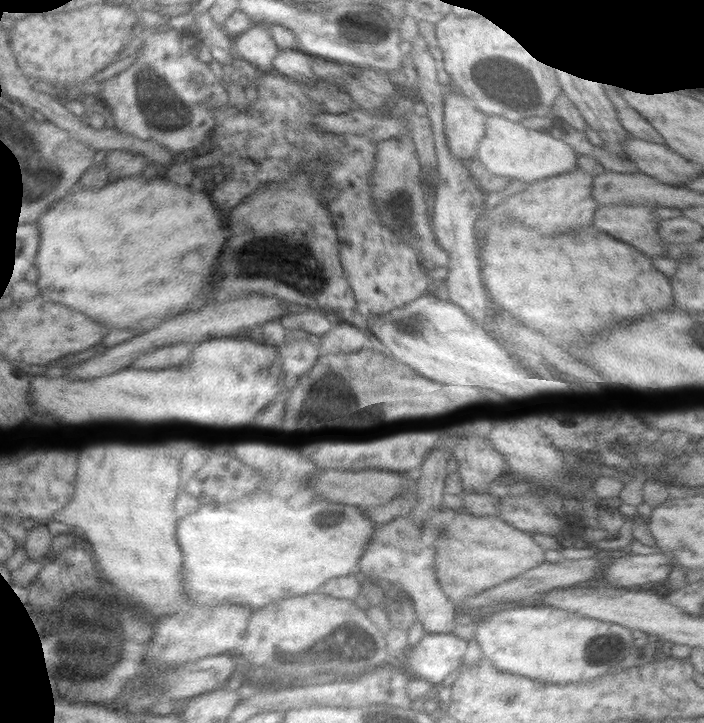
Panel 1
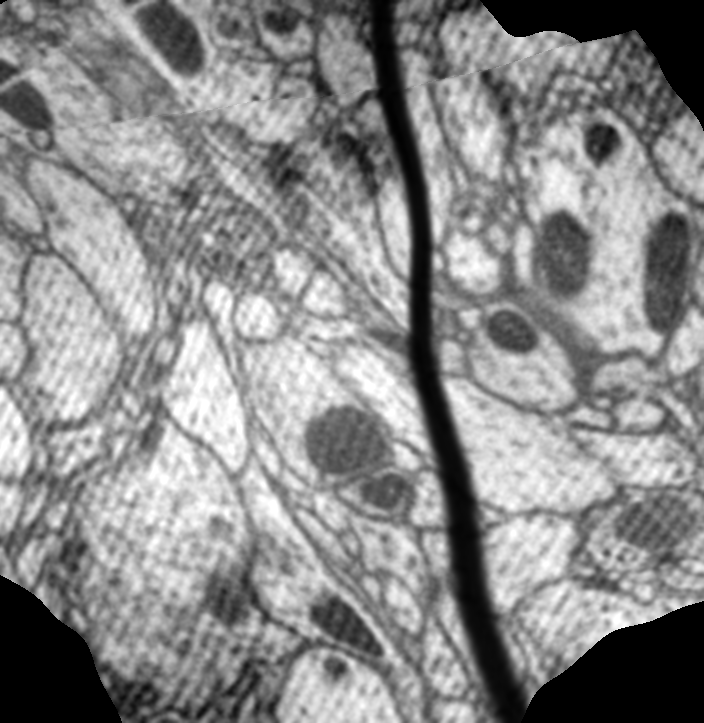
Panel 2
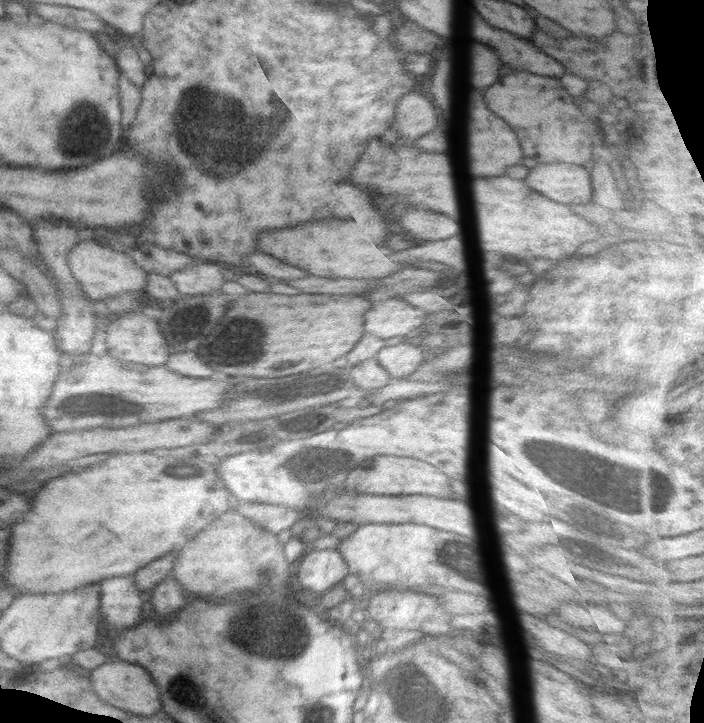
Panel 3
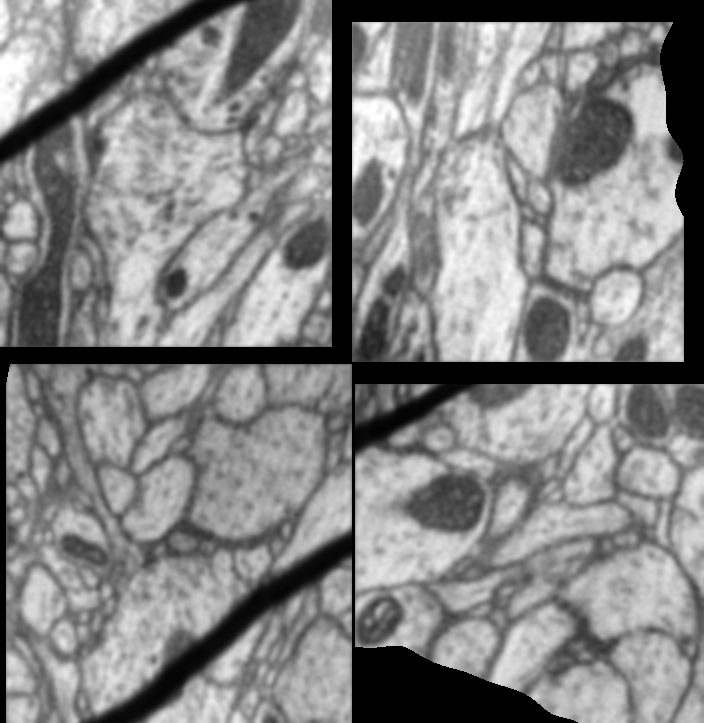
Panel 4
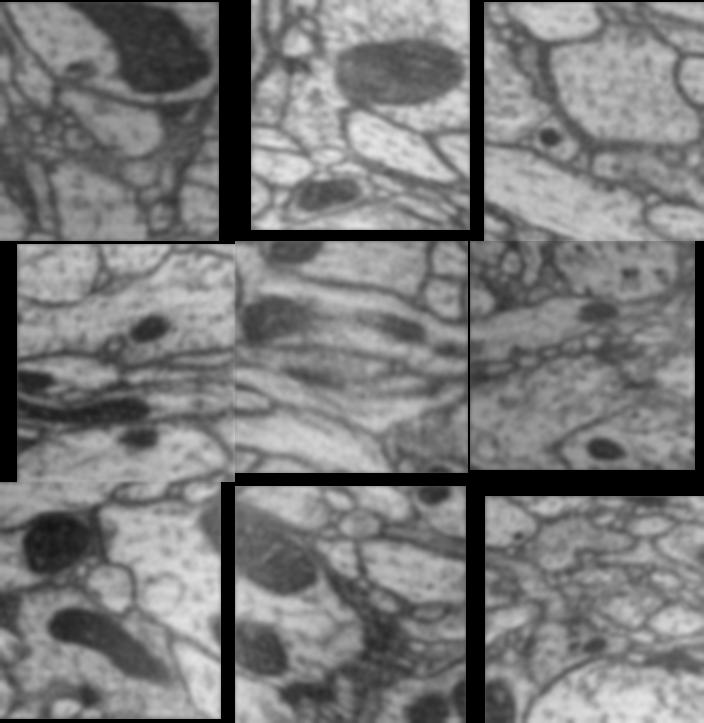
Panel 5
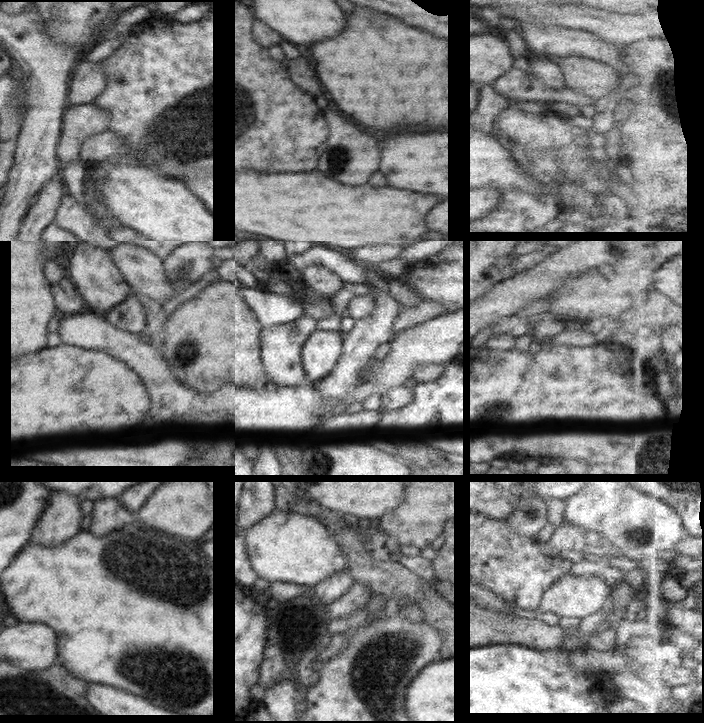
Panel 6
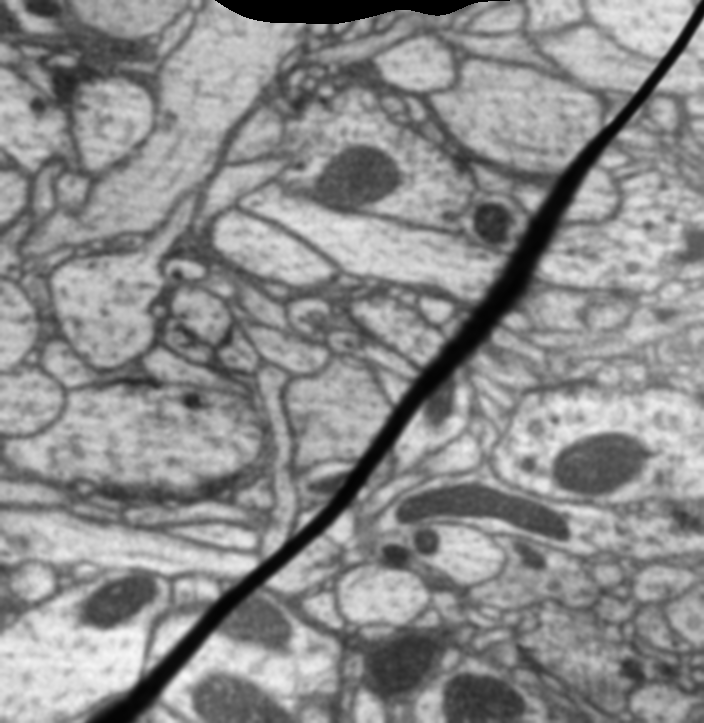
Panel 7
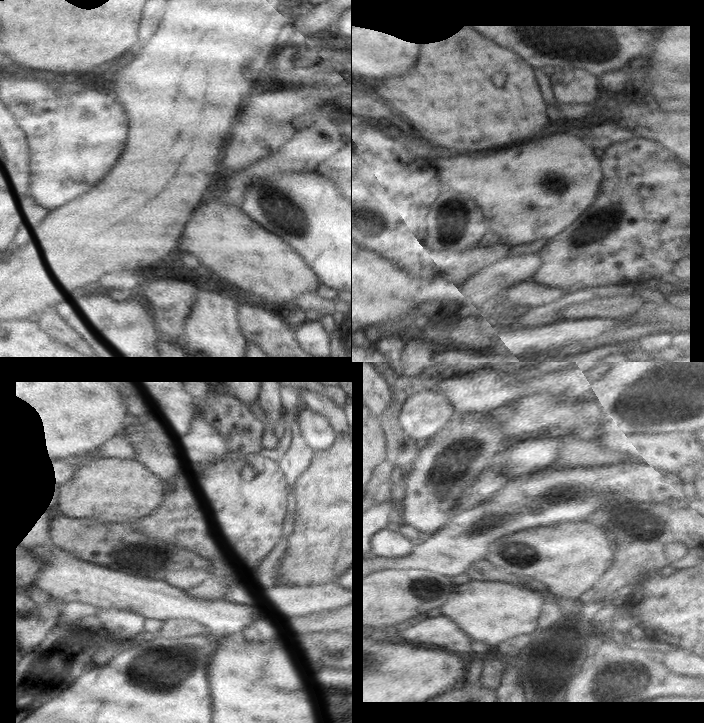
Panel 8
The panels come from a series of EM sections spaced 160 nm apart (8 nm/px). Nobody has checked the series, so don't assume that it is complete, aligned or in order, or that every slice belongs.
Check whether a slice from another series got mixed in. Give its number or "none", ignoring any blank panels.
none

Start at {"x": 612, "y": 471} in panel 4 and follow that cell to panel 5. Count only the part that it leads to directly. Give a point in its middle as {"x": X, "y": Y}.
{"x": 285, "y": 169}

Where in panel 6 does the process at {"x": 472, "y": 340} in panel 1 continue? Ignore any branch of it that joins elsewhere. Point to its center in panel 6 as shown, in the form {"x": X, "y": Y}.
{"x": 163, "y": 210}

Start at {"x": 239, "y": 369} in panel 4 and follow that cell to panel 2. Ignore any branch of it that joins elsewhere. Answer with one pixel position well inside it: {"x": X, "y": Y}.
{"x": 0, "y": 348}

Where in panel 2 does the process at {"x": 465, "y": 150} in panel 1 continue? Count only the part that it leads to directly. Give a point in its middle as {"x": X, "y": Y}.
{"x": 1, "y": 504}

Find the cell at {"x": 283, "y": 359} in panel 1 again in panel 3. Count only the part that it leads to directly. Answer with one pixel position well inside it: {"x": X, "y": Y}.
{"x": 203, "y": 279}

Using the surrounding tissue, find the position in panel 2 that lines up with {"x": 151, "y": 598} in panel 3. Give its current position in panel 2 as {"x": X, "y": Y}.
{"x": 590, "y": 400}

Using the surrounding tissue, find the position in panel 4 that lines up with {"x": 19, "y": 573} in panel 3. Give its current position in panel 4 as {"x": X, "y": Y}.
{"x": 478, "y": 348}

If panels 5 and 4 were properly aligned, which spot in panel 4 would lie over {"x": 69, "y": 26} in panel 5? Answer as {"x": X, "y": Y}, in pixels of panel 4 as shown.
{"x": 377, "y": 549}

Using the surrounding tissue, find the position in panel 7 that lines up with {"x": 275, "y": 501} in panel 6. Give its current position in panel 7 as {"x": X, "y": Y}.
{"x": 378, "y": 560}

